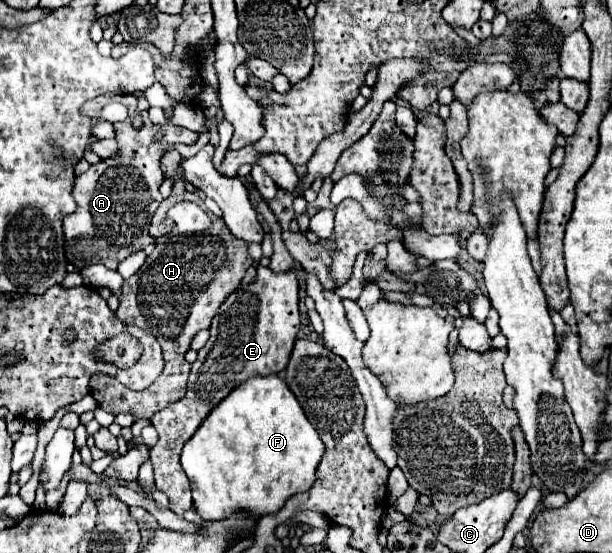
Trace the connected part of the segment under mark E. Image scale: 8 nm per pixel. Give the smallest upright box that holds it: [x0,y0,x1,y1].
[150,265,300,515]

